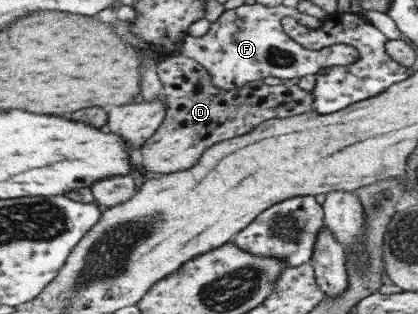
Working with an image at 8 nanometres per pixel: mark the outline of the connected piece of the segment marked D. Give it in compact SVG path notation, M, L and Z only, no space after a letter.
M183 53L172 57L165 58L157 64L157 73L164 87L161 95L167 104L167 114L160 129L148 140L147 143L138 151L138 163L141 164L140 169L153 174L169 175L173 172L189 170L196 166L204 152L218 142L228 141L229 139L243 136L251 133L253 129L261 125L265 121L275 118L289 118L291 116L299 116L303 113L309 113L315 110L315 94L313 91L305 91L299 88L297 84L282 82L279 85L270 86L263 82L249 82L249 86L245 84L243 88L235 88L235 90L221 90L215 86L213 76L209 74L209 70L203 66L197 59L189 58Z

